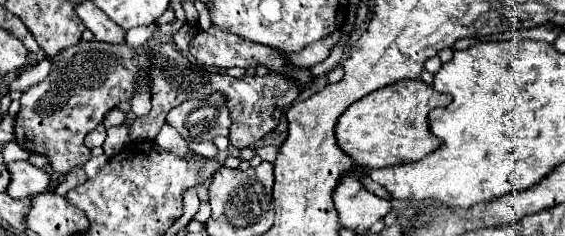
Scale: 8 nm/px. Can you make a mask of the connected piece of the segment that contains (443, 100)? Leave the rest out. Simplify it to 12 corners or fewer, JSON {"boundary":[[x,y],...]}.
{"boundary":[[421,80],[395,82],[343,112],[337,144],[367,170],[441,144],[427,114],[447,106]]}

